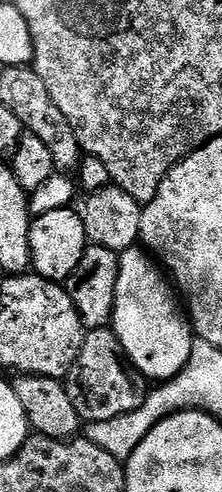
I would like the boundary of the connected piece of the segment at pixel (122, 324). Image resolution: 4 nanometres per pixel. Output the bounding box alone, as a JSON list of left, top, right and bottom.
[111,248,195,383]

